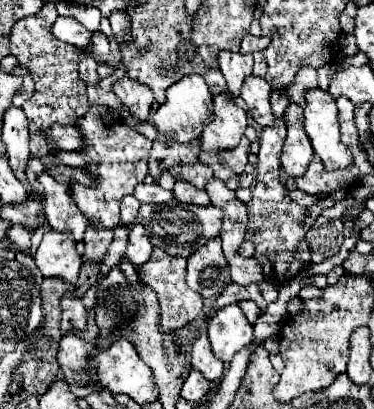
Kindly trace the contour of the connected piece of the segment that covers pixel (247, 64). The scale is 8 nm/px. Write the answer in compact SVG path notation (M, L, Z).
M222 50L218 54L218 64L220 64L220 70L222 70L226 82L228 82L228 92L232 96L240 96L242 80L248 74L252 74L252 54Z

